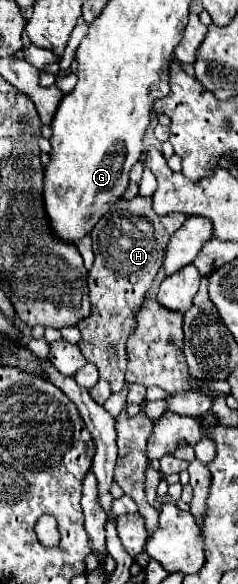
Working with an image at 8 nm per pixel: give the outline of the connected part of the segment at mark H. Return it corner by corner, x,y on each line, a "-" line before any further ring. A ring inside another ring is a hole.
135,196
131,200
117,200
109,212
91,230
95,264
89,272
91,314
83,318
77,328
81,332
79,348
87,362
95,362
99,376
111,384
113,392
125,386
127,370
127,340
137,328
135,314
145,300
145,294
161,270
167,240
183,226
187,216
167,214
157,216
151,208
151,198
-
107,344
115,344
115,354
107,352

